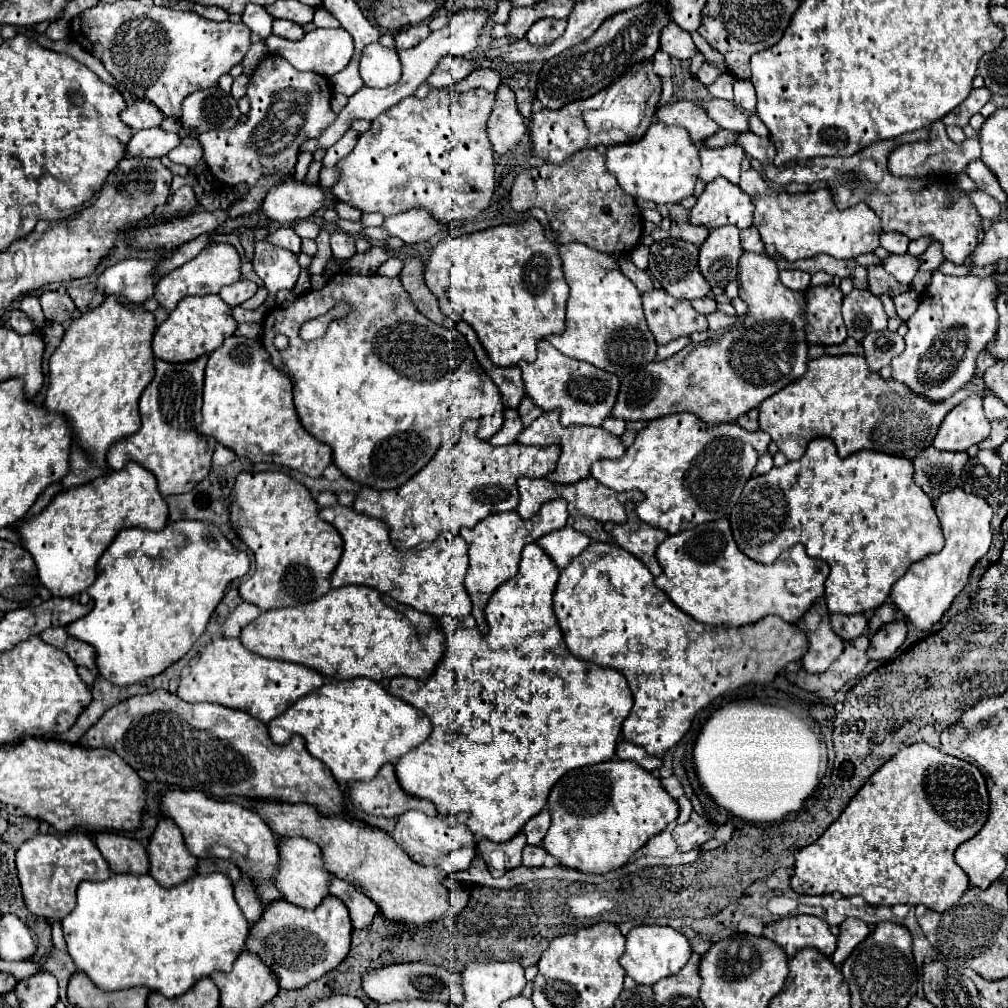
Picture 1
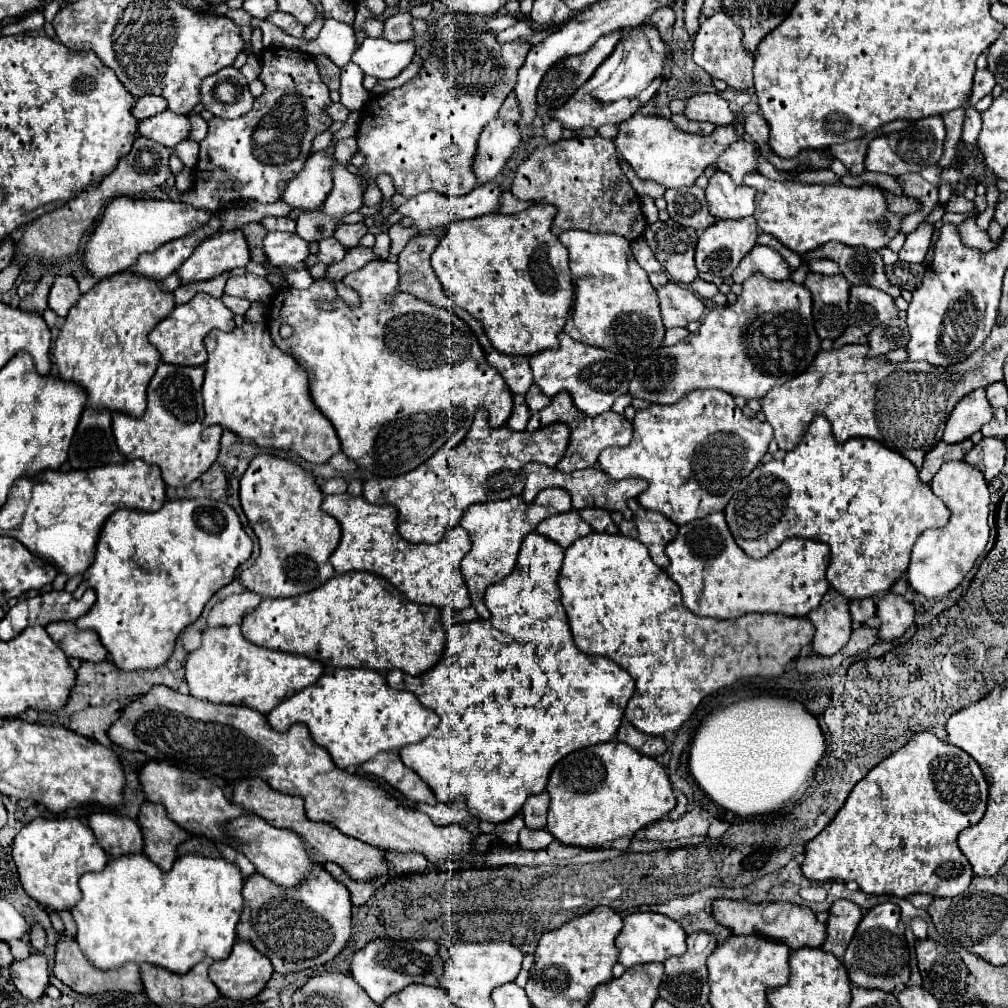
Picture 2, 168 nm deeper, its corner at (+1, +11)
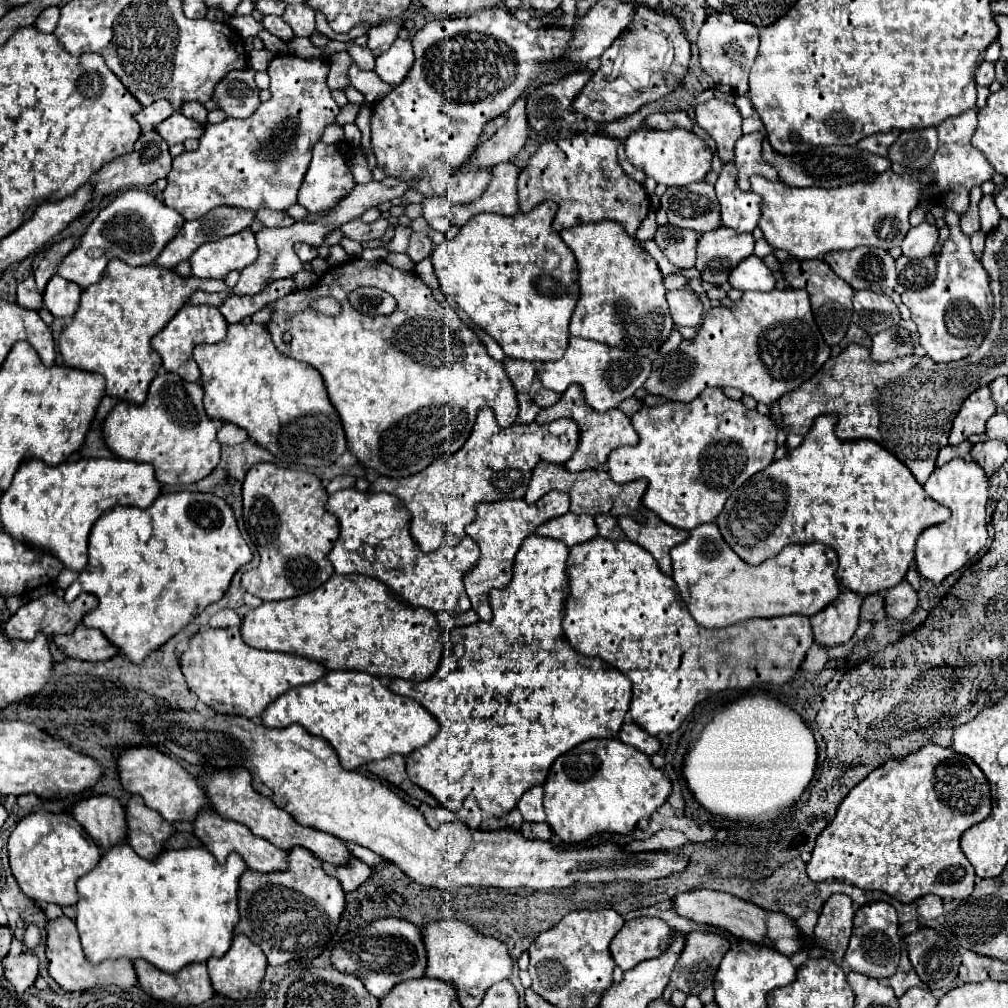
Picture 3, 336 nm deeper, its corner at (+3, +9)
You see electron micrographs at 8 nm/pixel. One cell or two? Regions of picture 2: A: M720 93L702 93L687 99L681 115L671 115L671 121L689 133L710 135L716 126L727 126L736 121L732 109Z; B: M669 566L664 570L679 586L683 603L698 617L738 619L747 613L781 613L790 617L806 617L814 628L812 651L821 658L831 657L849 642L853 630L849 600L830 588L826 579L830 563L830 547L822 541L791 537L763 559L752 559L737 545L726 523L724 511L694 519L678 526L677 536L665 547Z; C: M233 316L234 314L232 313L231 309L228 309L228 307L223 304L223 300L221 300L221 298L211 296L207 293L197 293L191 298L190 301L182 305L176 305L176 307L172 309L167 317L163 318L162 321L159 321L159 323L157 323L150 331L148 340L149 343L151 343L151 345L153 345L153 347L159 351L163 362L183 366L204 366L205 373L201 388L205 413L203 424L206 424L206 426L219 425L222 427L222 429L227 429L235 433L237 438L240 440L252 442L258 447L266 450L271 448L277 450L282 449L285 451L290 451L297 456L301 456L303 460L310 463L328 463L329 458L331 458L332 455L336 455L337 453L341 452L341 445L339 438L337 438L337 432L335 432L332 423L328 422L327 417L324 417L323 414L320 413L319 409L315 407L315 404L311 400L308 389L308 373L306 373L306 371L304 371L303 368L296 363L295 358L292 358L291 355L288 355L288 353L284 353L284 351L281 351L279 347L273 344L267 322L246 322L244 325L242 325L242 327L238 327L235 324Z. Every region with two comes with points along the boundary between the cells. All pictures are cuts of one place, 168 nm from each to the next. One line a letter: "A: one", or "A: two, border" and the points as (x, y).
A: two, border (682, 114), (690, 119), (706, 120), (716, 125)
B: two, border (829, 587), (818, 604), (805, 615)
C: two, border (236, 326), (227, 331), (213, 328), (204, 337), (203, 345), (207, 353), (204, 365)

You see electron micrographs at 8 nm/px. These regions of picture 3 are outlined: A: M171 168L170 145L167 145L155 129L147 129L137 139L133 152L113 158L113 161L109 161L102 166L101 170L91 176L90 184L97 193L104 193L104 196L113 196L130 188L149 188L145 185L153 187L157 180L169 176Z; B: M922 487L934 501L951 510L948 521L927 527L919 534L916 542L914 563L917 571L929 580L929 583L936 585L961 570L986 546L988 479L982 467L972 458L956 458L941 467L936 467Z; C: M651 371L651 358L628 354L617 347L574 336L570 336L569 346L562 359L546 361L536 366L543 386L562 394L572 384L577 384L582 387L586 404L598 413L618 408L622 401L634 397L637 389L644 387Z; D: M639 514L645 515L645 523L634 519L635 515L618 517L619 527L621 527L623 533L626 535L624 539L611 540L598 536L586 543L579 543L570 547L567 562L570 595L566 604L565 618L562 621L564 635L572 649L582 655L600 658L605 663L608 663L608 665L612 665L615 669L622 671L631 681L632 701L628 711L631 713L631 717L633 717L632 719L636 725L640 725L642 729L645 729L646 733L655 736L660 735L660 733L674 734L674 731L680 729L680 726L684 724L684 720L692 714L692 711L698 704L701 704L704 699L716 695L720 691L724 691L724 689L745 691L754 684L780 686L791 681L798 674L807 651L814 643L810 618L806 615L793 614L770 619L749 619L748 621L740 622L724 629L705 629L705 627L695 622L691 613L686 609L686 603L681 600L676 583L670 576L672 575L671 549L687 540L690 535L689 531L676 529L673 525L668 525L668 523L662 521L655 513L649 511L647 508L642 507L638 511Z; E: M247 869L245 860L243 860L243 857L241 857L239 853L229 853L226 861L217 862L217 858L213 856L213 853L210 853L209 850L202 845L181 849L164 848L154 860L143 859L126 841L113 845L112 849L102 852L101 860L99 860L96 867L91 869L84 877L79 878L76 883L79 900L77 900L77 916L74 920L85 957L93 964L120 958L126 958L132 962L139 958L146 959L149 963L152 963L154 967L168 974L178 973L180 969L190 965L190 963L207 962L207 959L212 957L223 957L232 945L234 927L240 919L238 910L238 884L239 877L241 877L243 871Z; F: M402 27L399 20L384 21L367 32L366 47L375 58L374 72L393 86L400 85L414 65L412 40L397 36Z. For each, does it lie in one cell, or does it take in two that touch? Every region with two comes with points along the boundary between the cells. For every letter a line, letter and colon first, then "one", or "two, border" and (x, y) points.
A: one
B: one
C: one
D: two, border (625, 538), (642, 546), (654, 558), (658, 568), (669, 576)
E: one
F: two, border (397, 37), (384, 52), (375, 58)

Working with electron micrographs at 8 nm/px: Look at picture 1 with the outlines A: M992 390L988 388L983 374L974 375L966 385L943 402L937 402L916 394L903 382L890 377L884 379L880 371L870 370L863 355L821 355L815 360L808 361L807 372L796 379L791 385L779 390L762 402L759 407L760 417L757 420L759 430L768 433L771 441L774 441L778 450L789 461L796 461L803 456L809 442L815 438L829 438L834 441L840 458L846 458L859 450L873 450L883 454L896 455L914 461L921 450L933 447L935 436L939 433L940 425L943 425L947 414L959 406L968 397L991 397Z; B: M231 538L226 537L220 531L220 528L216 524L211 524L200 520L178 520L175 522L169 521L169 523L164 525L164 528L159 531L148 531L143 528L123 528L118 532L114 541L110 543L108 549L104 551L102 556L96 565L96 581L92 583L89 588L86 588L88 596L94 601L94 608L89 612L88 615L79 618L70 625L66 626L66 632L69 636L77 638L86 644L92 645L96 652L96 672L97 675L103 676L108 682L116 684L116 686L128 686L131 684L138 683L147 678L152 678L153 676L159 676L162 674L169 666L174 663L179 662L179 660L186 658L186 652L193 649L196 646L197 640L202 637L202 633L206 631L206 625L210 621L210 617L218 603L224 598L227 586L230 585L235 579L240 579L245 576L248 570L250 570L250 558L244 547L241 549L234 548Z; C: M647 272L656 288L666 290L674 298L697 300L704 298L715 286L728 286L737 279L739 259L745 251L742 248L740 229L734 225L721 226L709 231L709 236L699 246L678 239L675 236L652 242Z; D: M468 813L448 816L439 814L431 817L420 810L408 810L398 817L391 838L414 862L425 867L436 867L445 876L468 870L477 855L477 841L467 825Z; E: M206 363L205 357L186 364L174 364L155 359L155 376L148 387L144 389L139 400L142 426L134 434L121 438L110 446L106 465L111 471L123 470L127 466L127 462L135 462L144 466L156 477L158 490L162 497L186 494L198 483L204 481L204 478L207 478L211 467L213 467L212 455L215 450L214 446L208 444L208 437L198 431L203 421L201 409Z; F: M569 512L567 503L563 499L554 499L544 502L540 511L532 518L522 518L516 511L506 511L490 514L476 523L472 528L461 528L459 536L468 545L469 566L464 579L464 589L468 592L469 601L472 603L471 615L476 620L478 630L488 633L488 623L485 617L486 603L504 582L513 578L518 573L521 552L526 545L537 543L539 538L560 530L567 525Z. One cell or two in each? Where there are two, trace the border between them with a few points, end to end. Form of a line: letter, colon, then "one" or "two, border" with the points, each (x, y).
A: one
B: one
C: two, border (700, 246), (698, 248), (698, 269), (711, 287)
D: one
E: one
F: one

